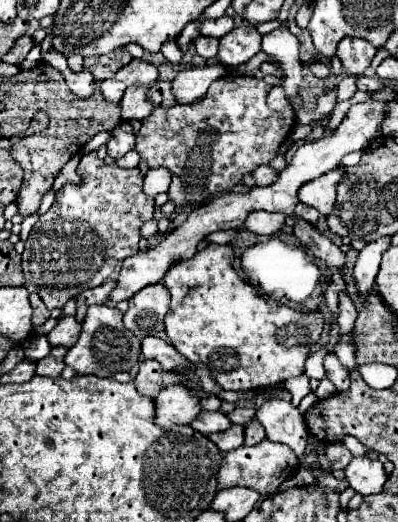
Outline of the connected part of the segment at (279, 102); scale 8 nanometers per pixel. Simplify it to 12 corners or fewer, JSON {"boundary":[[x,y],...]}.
{"boundary":[[272,87],[268,93],[268,107],[278,111],[288,107],[284,89]]}

